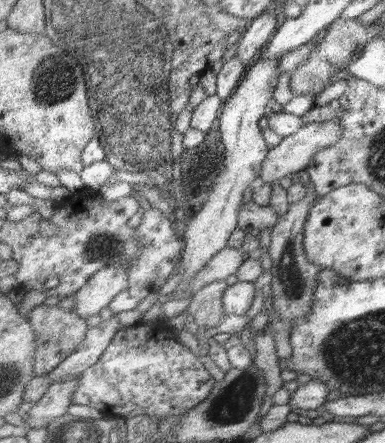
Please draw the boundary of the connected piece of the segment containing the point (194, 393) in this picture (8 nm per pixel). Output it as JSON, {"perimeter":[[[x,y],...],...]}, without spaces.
{"perimeter":[[[139,322],[121,326],[93,368],[78,377],[75,405],[88,405],[104,416],[147,415],[155,424],[168,415],[182,415],[203,403],[217,385],[203,361],[177,338],[174,324]]]}

